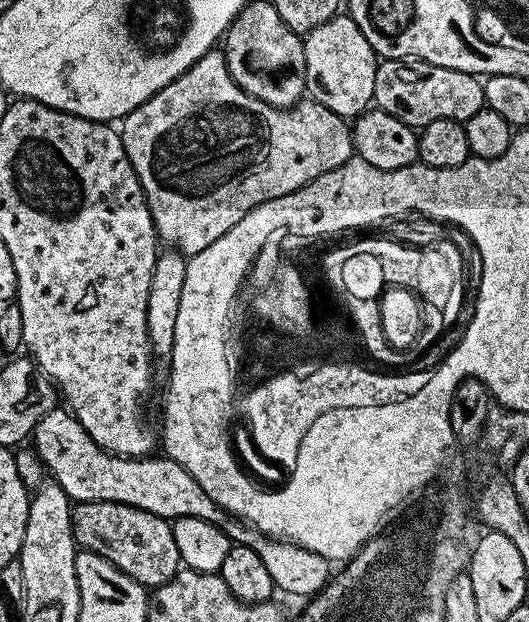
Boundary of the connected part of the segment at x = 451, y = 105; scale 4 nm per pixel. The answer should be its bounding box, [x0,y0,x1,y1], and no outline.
[373,60,485,130]

